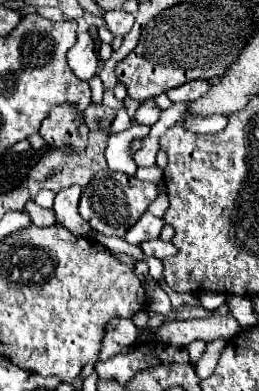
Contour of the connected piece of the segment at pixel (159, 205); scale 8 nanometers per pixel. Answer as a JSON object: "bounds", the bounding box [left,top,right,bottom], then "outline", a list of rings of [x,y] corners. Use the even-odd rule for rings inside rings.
{"bounds":[149,181,169,217],"outline":[[[157,181],[157,189],[159,189],[159,195],[155,197],[155,201],[149,205],[149,213],[153,213],[155,217],[163,217],[167,207],[169,207],[169,201],[167,201],[167,193],[165,193],[165,187],[163,187],[163,181]]]}

